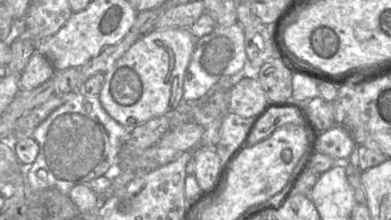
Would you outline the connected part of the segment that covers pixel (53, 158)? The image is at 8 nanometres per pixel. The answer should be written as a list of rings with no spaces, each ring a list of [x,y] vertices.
[[[81,90],[57,95],[66,95],[65,102],[41,122],[32,134],[32,138],[39,146],[39,152],[35,161],[29,167],[25,167],[25,183],[28,192],[55,189],[63,195],[68,195],[78,184],[88,184],[100,176],[113,176],[114,171],[117,170],[119,152],[130,137],[131,130],[108,115],[98,96],[87,95]]]

